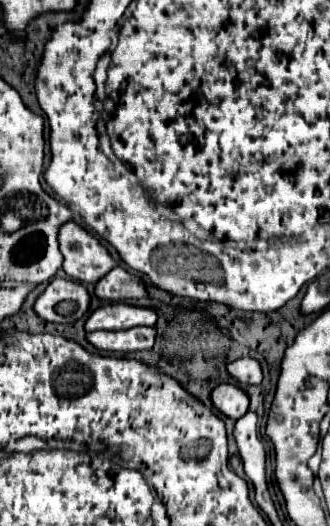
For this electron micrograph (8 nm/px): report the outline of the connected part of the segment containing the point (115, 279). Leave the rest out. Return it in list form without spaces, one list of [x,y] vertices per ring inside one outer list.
[[[113,268],[107,276],[103,276],[97,286],[95,286],[95,294],[103,300],[129,300],[129,298],[143,298],[149,296],[145,284],[141,282],[139,276],[129,274],[123,268]]]

